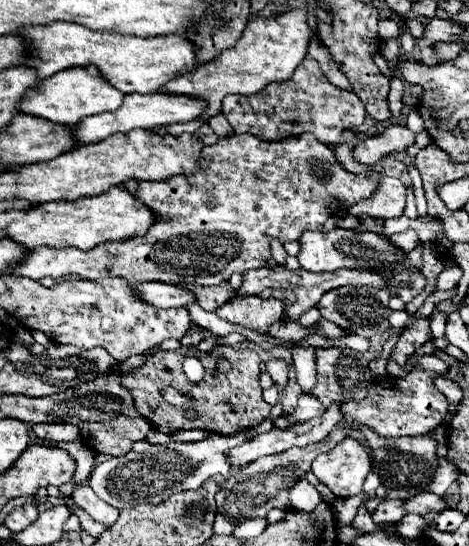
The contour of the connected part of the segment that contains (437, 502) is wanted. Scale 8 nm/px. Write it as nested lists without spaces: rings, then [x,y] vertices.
[[[421,493],[421,495],[415,495],[415,497],[405,501],[405,511],[417,513],[421,517],[425,517],[429,513],[439,513],[443,509],[449,509],[449,505],[445,503],[443,497],[433,495],[433,493]]]

